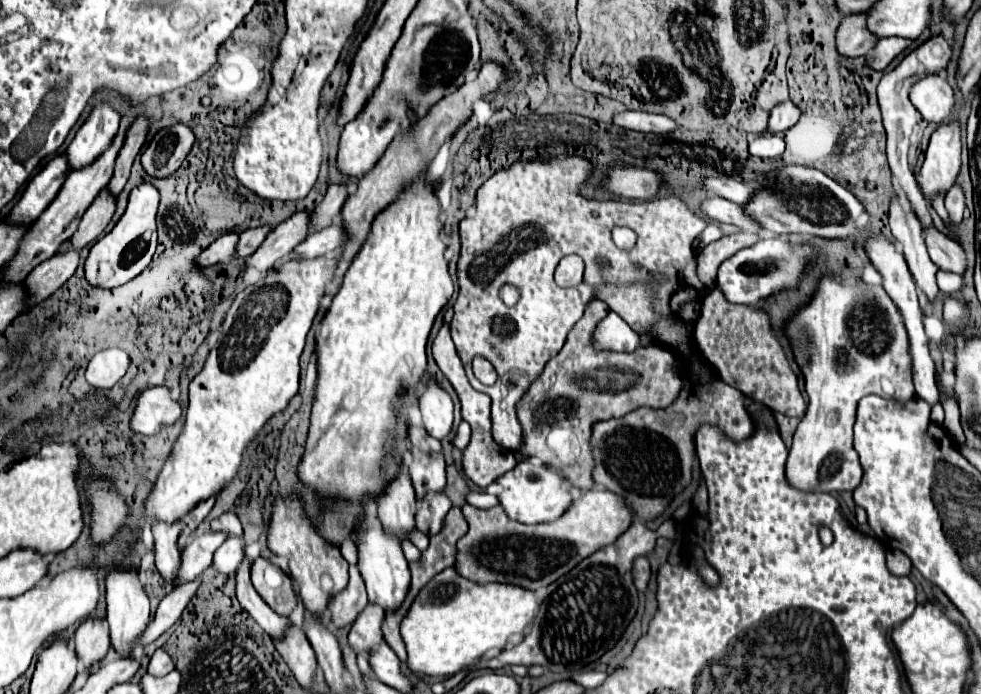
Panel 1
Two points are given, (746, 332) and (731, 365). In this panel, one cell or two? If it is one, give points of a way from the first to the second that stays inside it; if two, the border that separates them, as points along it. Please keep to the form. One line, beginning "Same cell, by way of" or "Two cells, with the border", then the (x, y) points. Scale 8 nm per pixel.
Same cell, by way of (742, 349)

